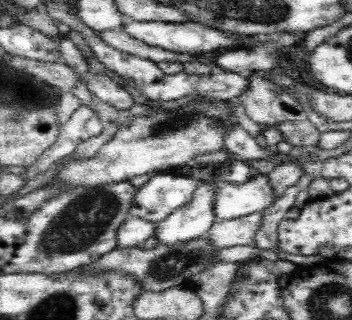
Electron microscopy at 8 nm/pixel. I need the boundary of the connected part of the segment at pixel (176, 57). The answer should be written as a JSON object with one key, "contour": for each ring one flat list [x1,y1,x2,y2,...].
{"contour":[[121,28,93,32,95,32,106,45,127,54,149,59,155,64,160,63,161,61,177,61,181,62,181,64,201,62,201,64,207,64,210,69,211,66,214,65,214,60,211,59,211,57,200,57,195,54,177,54,171,51,165,51,159,47,150,47,141,41,137,41,137,39,129,37,129,34,121,30]]}

